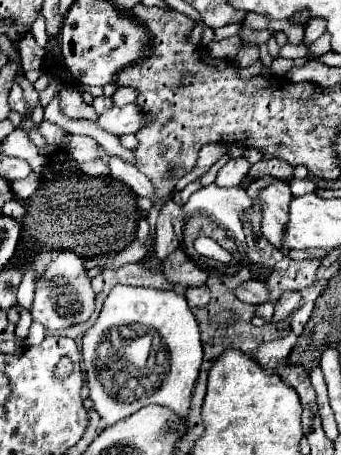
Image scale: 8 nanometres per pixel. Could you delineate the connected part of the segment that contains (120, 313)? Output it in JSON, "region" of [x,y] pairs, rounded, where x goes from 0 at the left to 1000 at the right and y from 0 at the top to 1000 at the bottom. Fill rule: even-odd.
{"region":[[[340,626],[305,662],[299,688],[287,705],[252,727],[240,749],[240,785],[252,802],[252,842],[264,851],[264,877],[276,881],[276,899],[293,908],[299,934],[334,934],[340,925],[399,908],[428,890],[481,890],[504,899],[522,921],[545,925],[557,908],[563,855],[592,802],[592,754],[587,723],[575,697],[563,692],[540,644],[516,635],[469,640],[434,631],[387,631],[387,626]],[[346,719],[440,719],[493,763],[493,807],[487,811],[323,811],[323,727]],[[381,815],[393,824],[381,824]],[[346,837],[358,846],[346,846]]]}

